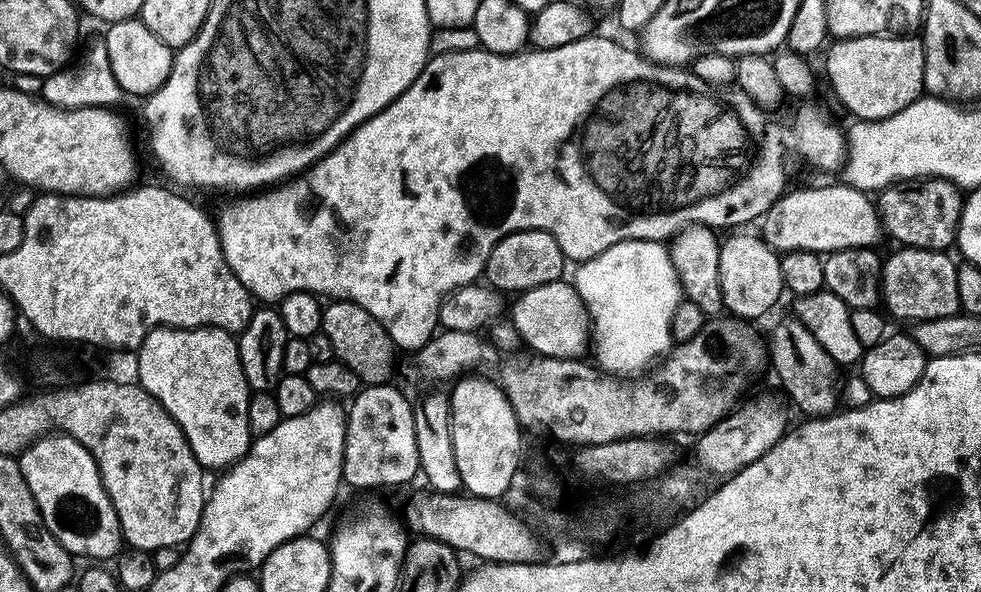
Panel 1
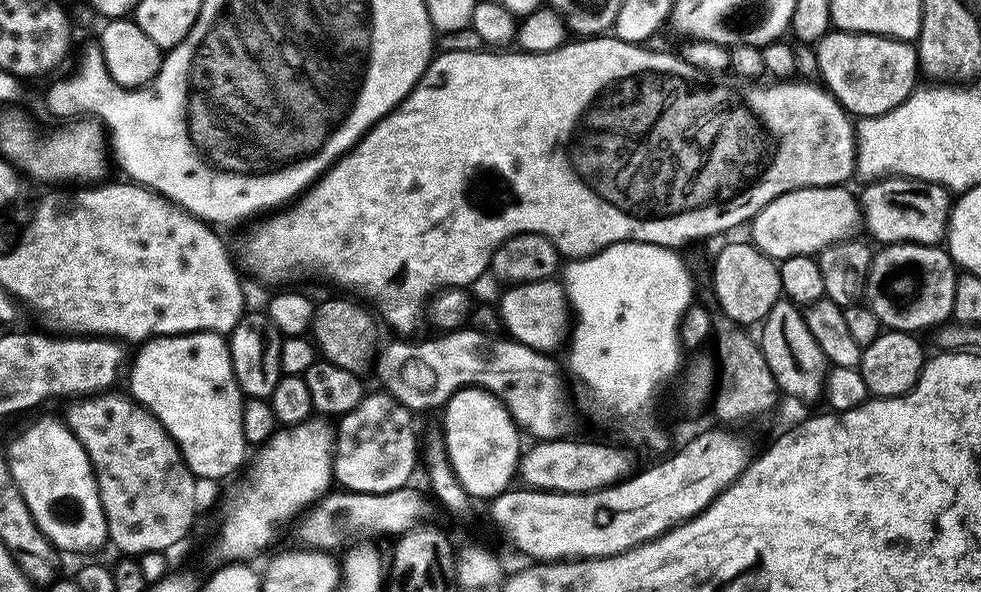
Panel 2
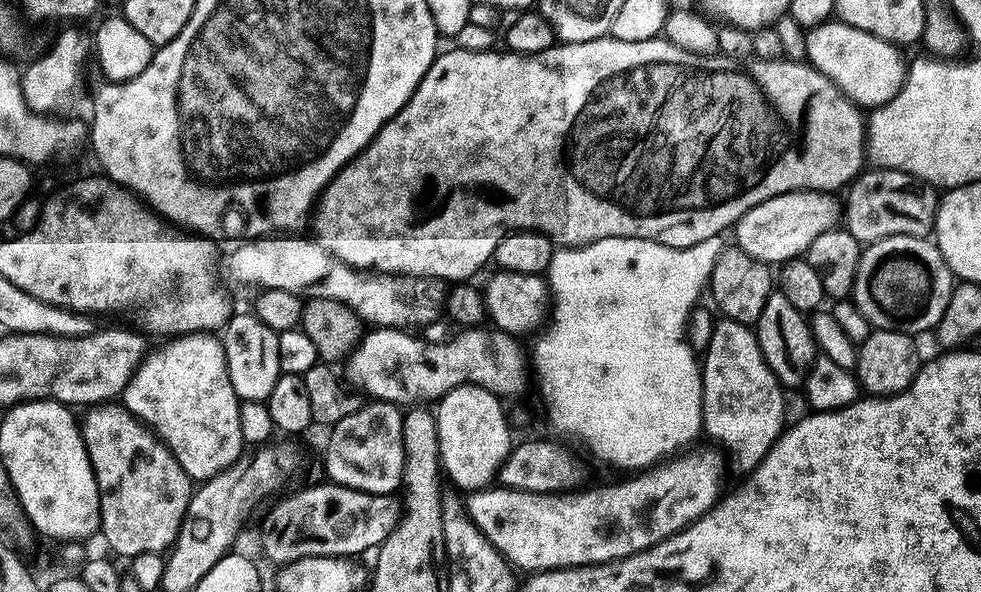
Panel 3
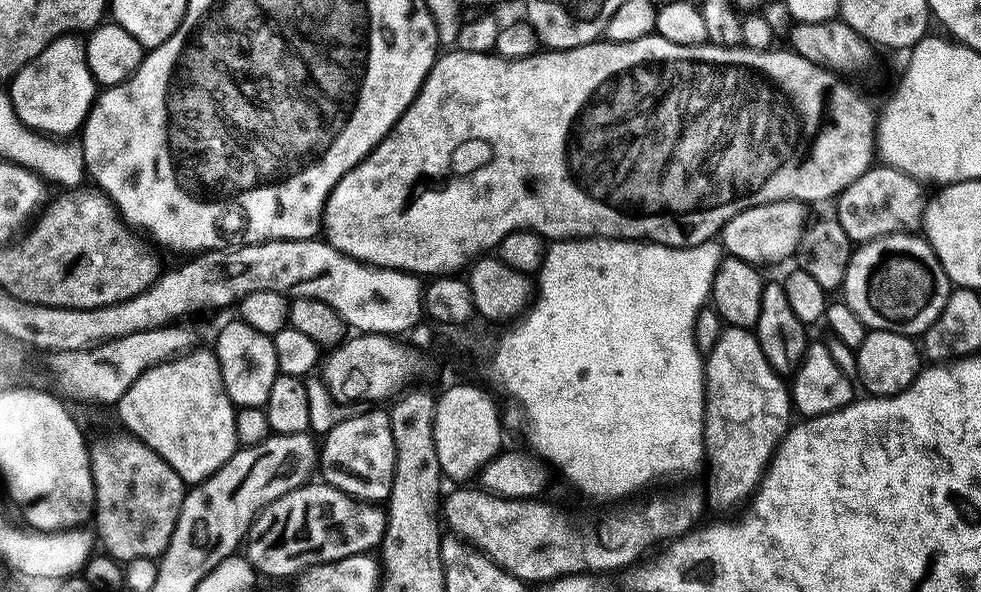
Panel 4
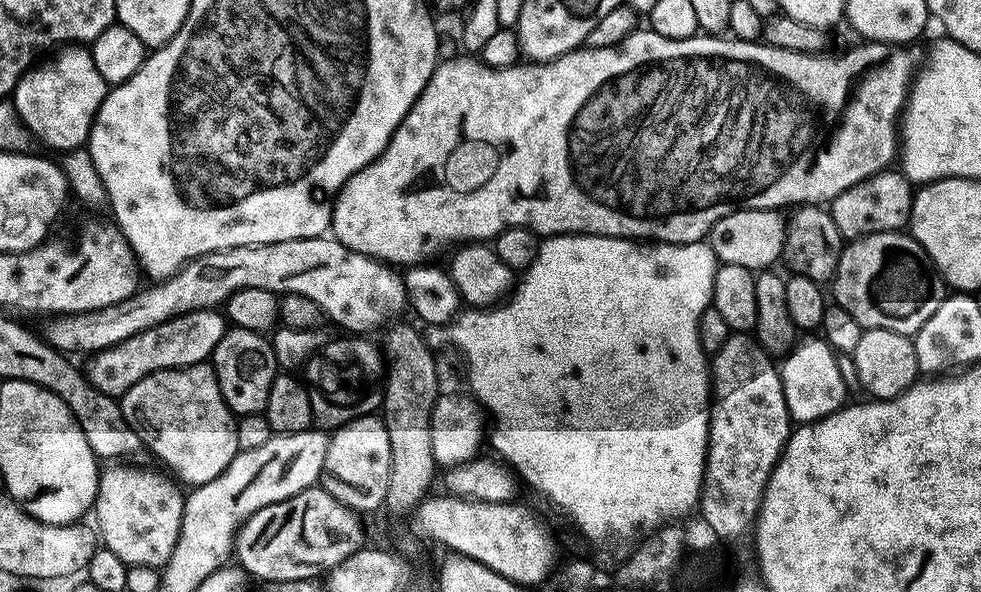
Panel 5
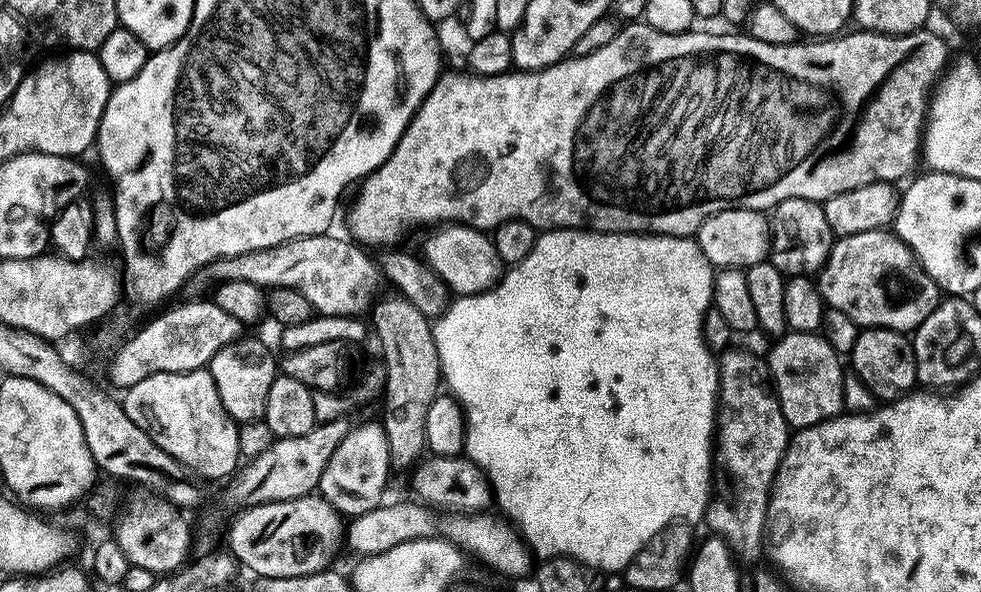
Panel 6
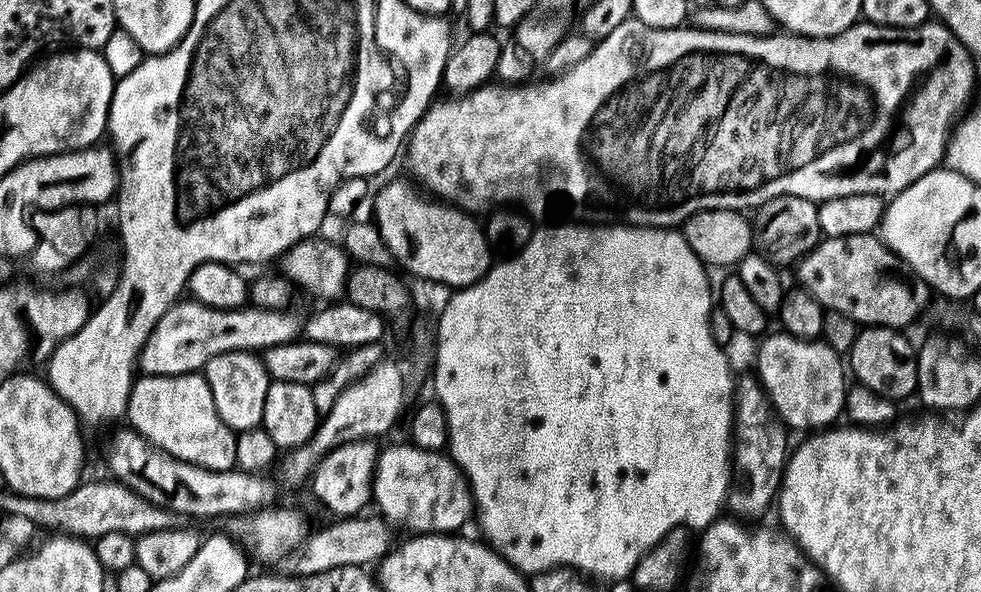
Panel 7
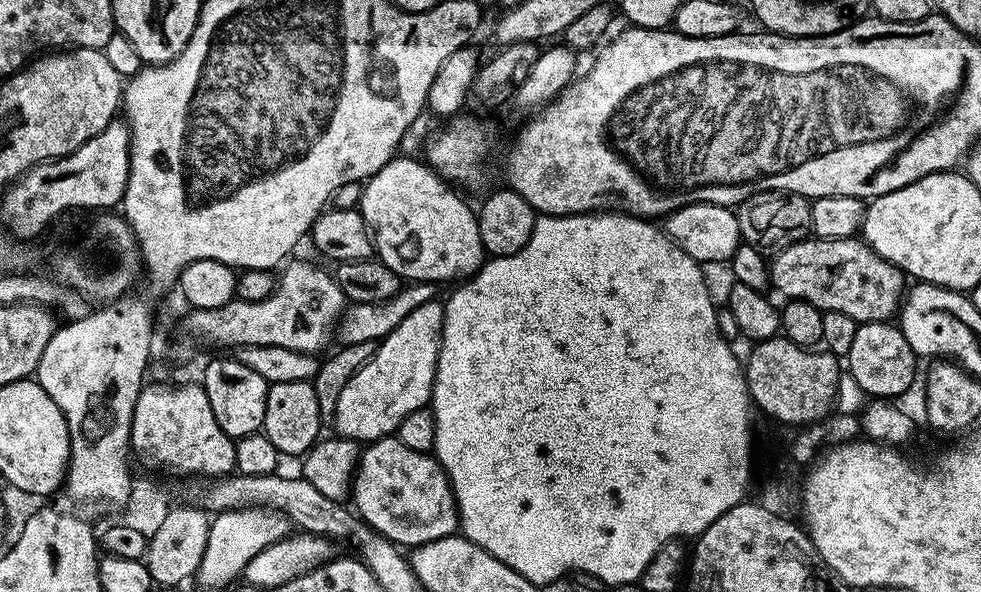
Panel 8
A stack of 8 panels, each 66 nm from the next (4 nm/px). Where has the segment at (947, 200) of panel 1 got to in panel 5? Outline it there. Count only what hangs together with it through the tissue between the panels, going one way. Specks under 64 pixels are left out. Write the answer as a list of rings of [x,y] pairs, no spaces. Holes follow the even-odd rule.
[[[892,171],[878,172],[869,180],[863,180],[842,190],[842,194],[838,194],[830,201],[834,226],[838,226],[845,241],[851,242],[857,240],[859,236],[869,236],[871,232],[895,232],[905,227],[914,188],[907,176],[899,171],[896,171],[897,173]]]

